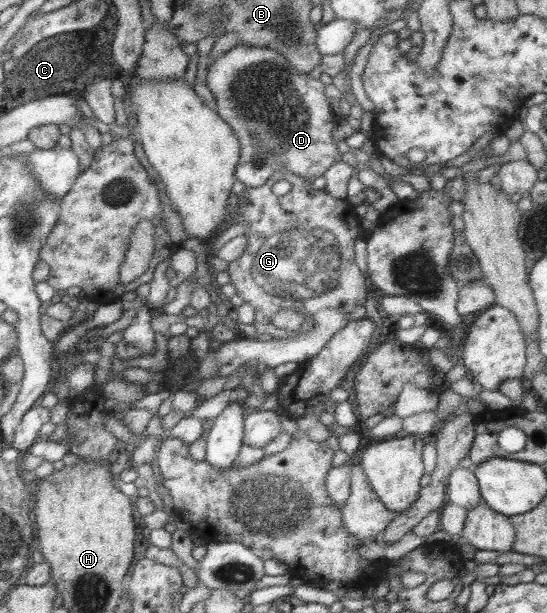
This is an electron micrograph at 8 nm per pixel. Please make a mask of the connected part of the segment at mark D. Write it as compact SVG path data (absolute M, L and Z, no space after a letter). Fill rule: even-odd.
M237 44L224 55L211 60L206 84L215 98L215 109L239 138L241 154L235 177L248 188L263 186L276 178L280 166L302 177L322 176L341 160L340 151L333 139L337 116L332 113L324 93L325 84L309 74L298 71L282 54L267 47Z

